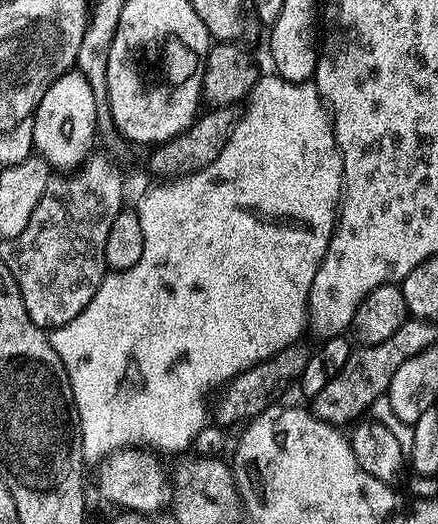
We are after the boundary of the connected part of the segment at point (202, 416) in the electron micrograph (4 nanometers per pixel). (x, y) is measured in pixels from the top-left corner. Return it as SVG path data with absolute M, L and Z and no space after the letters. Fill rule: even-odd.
M278 74L264 75L261 80L261 86L256 86L251 91L250 96L245 101L243 116L236 119L232 130L231 137L227 145L221 150L221 154L213 162L209 162L209 166L205 166L205 170L194 172L188 176L183 176L180 180L170 180L168 182L159 182L151 188L139 200L137 211L139 221L141 222L141 230L145 234L145 250L141 250L141 262L137 262L137 266L133 266L124 272L111 272L104 276L101 286L97 290L97 294L93 294L93 298L89 302L89 306L85 306L85 310L81 310L81 314L77 314L77 318L73 318L73 322L65 322L65 326L60 328L52 328L49 332L49 339L53 350L57 350L57 354L63 363L63 369L67 372L67 377L71 383L71 399L75 406L75 414L79 417L79 429L83 435L83 459L91 462L91 460L106 461L112 453L118 452L123 448L141 448L144 450L154 450L156 453L163 452L183 452L186 448L190 449L194 445L197 434L202 428L207 427L209 423L209 410L207 414L207 395L216 388L222 389L237 374L241 374L245 369L251 368L258 364L261 360L268 360L273 354L277 354L281 350L285 350L285 346L296 343L300 339L299 336L305 332L305 325L309 320L307 310L307 299L309 298L309 290L313 286L313 274L317 274L319 263L325 258L325 250L331 241L331 235L335 229L337 219L337 209L341 203L341 193L343 191L343 163L341 162L341 154L339 147L335 145L335 126L331 122L331 113L323 99L315 89L314 83L304 82L295 84L291 80L285 80Z

